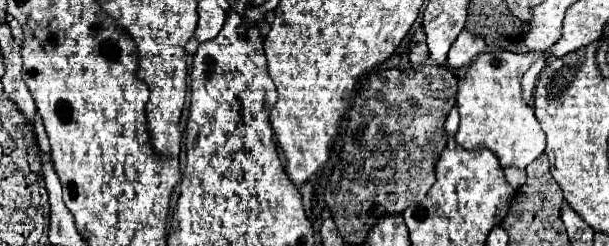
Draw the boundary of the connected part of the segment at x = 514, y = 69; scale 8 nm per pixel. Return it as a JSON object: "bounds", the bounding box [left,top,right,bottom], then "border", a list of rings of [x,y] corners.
{"bounds":[449,30,545,170],"border":[[[463,30],[449,50],[449,64],[453,68],[467,66],[479,54],[479,58],[465,68],[465,74],[459,80],[457,110],[461,124],[455,140],[467,150],[487,146],[499,158],[501,166],[517,166],[519,170],[525,170],[525,166],[539,158],[545,150],[545,134],[531,106],[527,106],[521,98],[521,76],[539,52],[515,54],[501,48],[485,48],[487,44],[481,36]]]}

